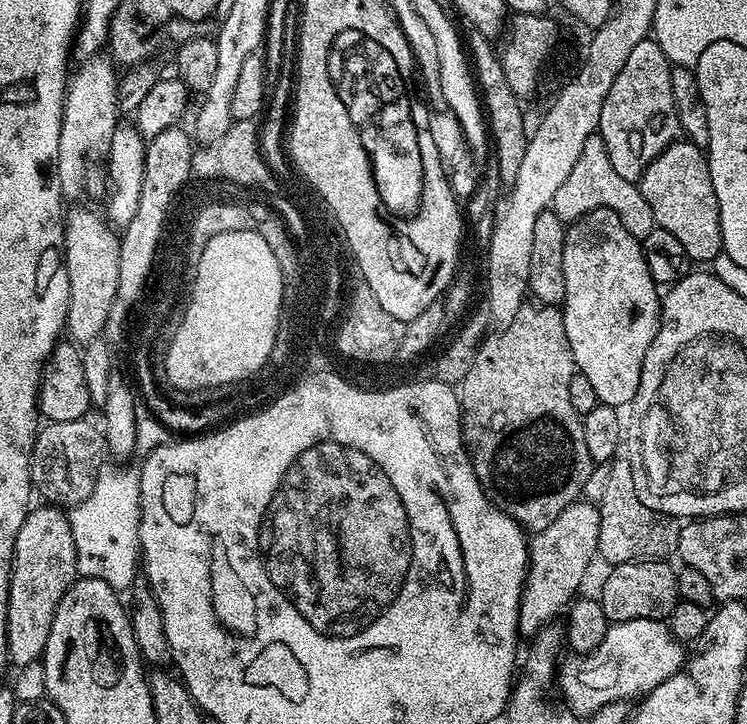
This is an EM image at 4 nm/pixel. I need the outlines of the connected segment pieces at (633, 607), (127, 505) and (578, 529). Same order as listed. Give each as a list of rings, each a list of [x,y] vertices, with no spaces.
[[[643,560],[615,565],[604,580],[598,599],[606,618],[613,624],[630,622],[638,618],[667,621],[670,610],[674,610],[678,599],[676,594],[676,573],[671,563],[662,560]]]
[[[111,462],[101,465],[99,474],[98,474],[98,478],[95,479],[93,493],[91,493],[90,496],[88,498],[86,498],[86,501],[84,501],[82,503],[78,503],[75,505],[75,507],[69,509],[68,513],[69,513],[68,521],[71,524],[71,534],[74,536],[77,575],[82,578],[86,578],[86,577],[98,578],[99,581],[106,582],[107,585],[110,585],[111,588],[115,589],[116,591],[119,591],[119,592],[127,591],[137,581],[138,577],[136,577],[136,572],[137,572],[137,576],[138,576],[138,571],[140,568],[140,557],[142,554],[140,551],[140,522],[141,522],[141,472],[140,472],[140,470],[138,468],[136,468],[136,469],[132,469],[132,471],[131,471],[128,468],[124,468],[122,466],[116,466],[114,464],[111,464]]]
[[[583,498],[575,500],[546,530],[535,533],[531,537],[528,545],[528,572],[524,576],[524,589],[520,599],[520,609],[518,610],[518,626],[520,627],[520,636],[531,638],[537,636],[545,626],[553,623],[556,615],[563,613],[571,605],[572,601],[577,599],[580,587],[584,584],[584,575],[588,572],[588,567],[598,556],[598,522],[600,521],[599,507],[591,500]]]

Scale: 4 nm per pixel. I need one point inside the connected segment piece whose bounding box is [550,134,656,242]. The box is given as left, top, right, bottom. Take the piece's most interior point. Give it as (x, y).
(593, 184)

